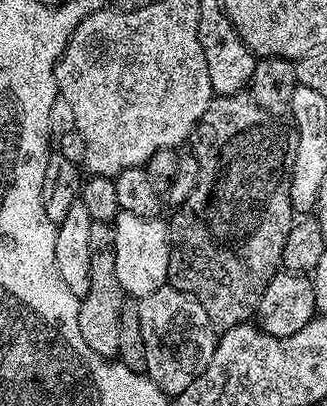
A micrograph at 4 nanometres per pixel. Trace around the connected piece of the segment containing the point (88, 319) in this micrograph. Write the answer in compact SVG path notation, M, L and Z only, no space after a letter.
M92 222L90 227L90 291L80 298L78 311L78 328L82 331L82 339L86 339L90 351L109 359L118 354L118 315L122 315L122 303L125 292L118 283L115 270L114 251L115 231L106 222Z

